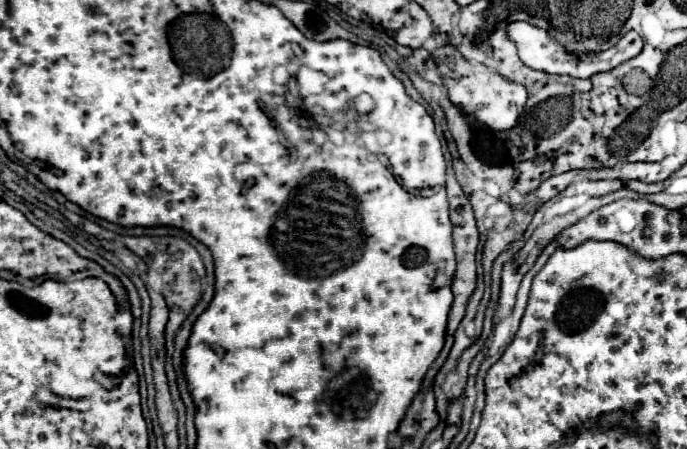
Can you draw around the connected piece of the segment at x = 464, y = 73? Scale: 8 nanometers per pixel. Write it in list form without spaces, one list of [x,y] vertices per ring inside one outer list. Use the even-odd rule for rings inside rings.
[[[449,44],[439,46],[433,52],[433,60],[447,84],[451,102],[455,102],[465,114],[475,116],[481,124],[487,124],[491,130],[509,130],[515,126],[529,96],[521,84],[501,78],[501,74],[497,74],[487,66],[481,66],[479,62],[465,60],[461,52]]]

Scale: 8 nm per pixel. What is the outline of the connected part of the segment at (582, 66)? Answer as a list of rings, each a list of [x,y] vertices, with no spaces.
[[[509,22],[507,24],[507,36],[509,36],[509,40],[515,42],[515,46],[519,50],[519,58],[523,60],[523,64],[527,64],[527,66],[531,66],[535,70],[549,72],[549,74],[569,74],[569,76],[575,76],[575,78],[587,78],[591,74],[611,70],[617,64],[637,56],[641,52],[641,48],[643,48],[643,40],[641,40],[641,36],[635,30],[629,30],[625,36],[621,36],[617,46],[613,46],[613,48],[609,48],[605,52],[583,54],[583,56],[575,56],[575,54],[567,52],[559,42],[555,42],[549,36],[549,32],[545,28],[533,26],[529,22]]]

